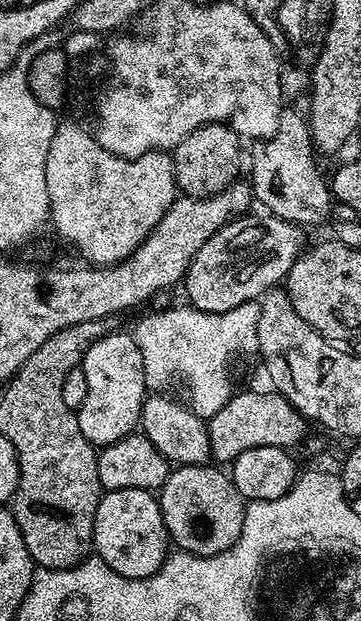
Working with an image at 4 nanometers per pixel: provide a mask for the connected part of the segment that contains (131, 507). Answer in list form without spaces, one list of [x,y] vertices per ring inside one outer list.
[[[146,490],[104,492],[94,514],[92,547],[99,560],[122,578],[145,580],[154,575],[170,555],[170,537],[159,499]]]

